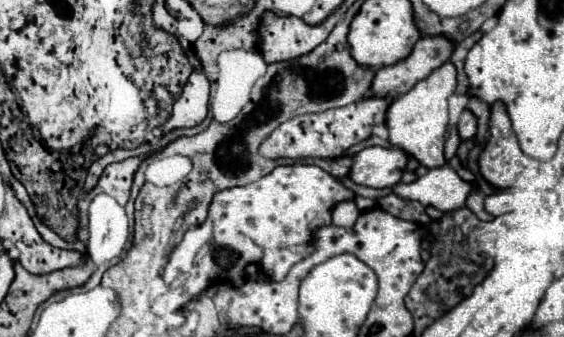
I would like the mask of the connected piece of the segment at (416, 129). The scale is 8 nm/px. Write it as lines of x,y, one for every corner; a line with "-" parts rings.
451,62
433,70
427,78
417,82
409,92
395,98
389,106
387,114
387,128
389,140
393,146
401,146
407,154
417,158
423,166
435,168
445,164
443,158
443,144
447,134
447,98
455,92
455,66

